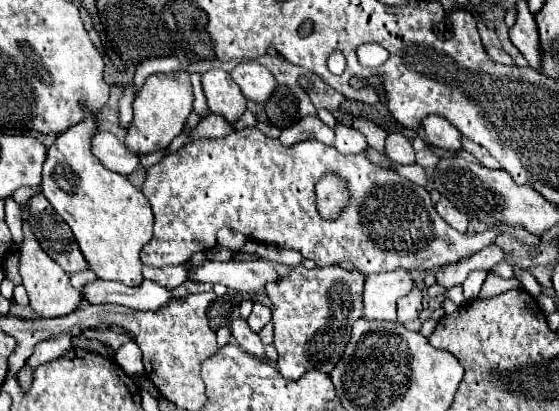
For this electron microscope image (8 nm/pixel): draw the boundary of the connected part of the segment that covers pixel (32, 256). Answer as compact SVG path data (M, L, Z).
M23 203L21 205L21 219L23 219L23 243L19 245L19 255L21 255L21 261L19 261L19 273L23 277L23 287L27 289L27 295L29 295L29 305L31 309L41 315L41 317L63 317L63 315L69 315L71 311L75 311L81 303L81 297L79 293L71 287L69 283L69 275L41 249L39 241L33 237L33 231L29 227L29 205Z

